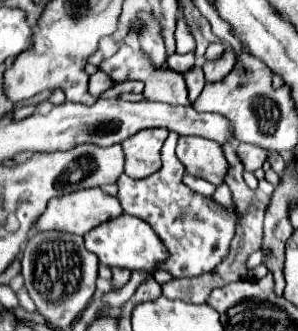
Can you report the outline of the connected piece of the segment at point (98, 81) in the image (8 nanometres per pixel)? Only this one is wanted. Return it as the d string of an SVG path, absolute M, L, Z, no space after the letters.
M96 71L92 77L90 77L90 93L94 97L100 97L104 91L112 89L114 85L118 85L116 81L112 81L104 71Z

